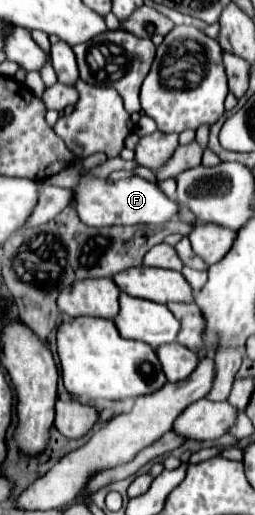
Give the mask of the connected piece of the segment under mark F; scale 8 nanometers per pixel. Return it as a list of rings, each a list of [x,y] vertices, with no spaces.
[[[85,176],[75,188],[75,204],[77,214],[87,226],[135,226],[135,224],[165,224],[173,216],[179,214],[179,204],[169,200],[157,182],[143,180],[139,176],[129,176],[117,182],[97,180],[93,176]]]

